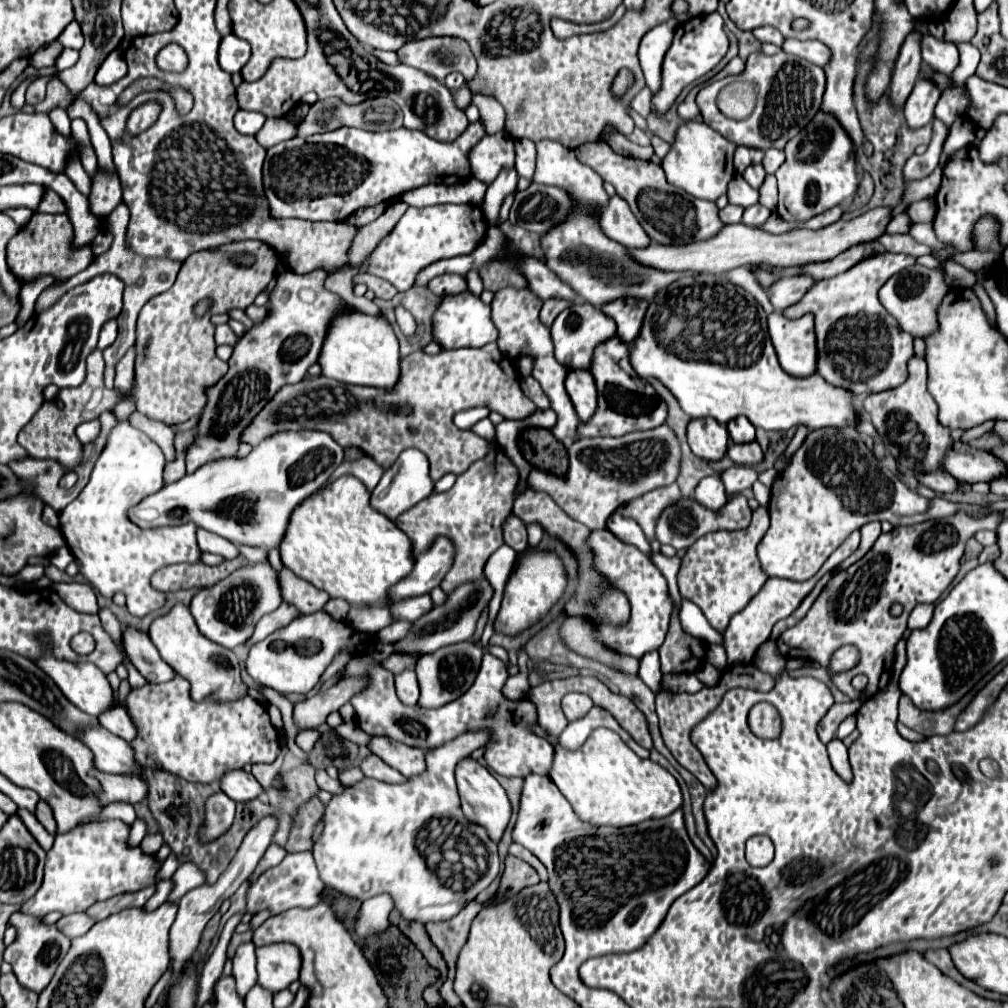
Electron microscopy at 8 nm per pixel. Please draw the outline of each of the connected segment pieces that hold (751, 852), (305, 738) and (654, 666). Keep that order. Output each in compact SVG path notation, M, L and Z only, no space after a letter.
M753 836L746 842L745 855L750 866L766 866L774 858L774 844L766 836Z
M316 730L300 731L295 742L304 751L310 751L314 747L314 742L321 738L322 734Z
M648 652L640 658L640 674L644 684L648 684L648 688L652 688L654 694L658 694L662 690L662 672L660 672L660 660L658 660L658 652Z

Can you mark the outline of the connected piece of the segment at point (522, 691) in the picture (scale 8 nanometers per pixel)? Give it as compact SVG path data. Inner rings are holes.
M528 656L518 658L518 666L520 666L520 674L510 676L502 688L502 696L508 700L522 700L526 698L530 686L528 686L528 668L526 668Z

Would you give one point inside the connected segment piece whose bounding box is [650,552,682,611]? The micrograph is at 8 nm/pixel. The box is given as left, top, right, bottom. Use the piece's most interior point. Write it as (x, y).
(669, 567)

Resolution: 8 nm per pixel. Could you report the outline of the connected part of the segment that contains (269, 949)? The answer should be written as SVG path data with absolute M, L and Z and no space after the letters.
M270 944L256 948L258 984L270 992L280 992L298 980L302 960L290 944Z

